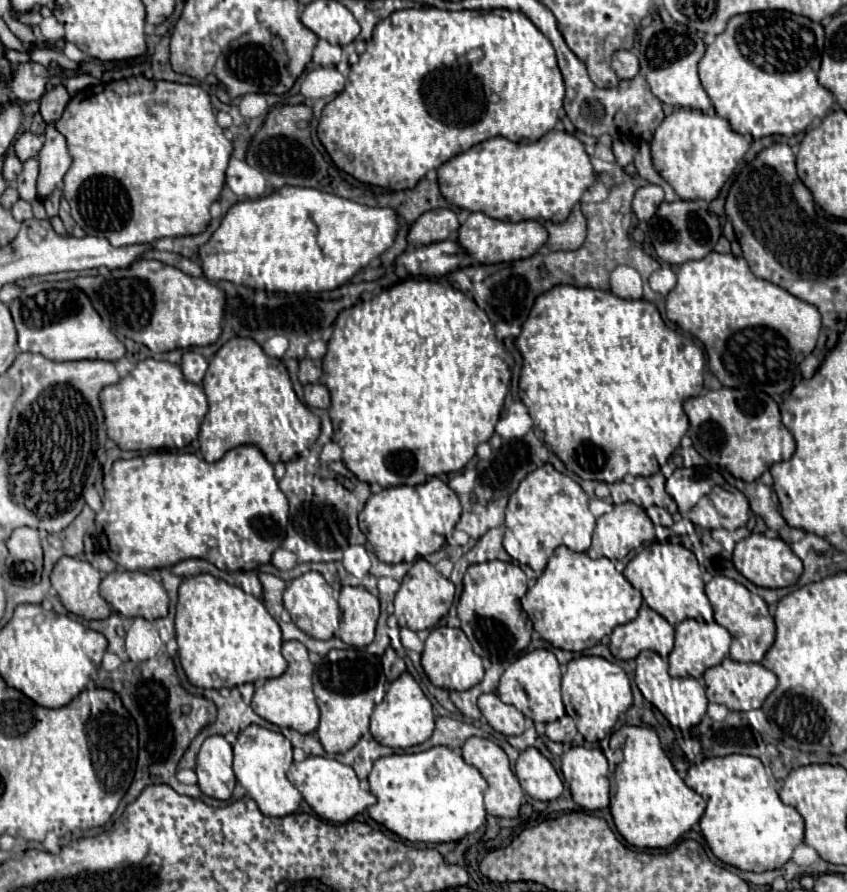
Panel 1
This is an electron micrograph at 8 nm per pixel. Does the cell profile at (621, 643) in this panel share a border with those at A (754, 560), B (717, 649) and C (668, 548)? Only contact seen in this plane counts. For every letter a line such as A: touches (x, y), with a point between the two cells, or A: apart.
A: apart
B: touches (673, 643)
C: touches (659, 614)

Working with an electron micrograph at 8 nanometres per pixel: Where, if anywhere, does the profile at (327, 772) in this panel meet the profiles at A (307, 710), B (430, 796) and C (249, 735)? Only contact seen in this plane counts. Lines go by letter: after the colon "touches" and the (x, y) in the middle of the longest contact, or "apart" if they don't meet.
A: apart
B: touches (371, 794)
C: touches (293, 784)

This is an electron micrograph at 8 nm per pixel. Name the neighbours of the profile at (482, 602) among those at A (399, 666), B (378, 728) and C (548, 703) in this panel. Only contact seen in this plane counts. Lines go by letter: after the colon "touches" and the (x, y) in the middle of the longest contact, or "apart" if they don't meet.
A: apart
B: apart
C: touches (517, 657)

